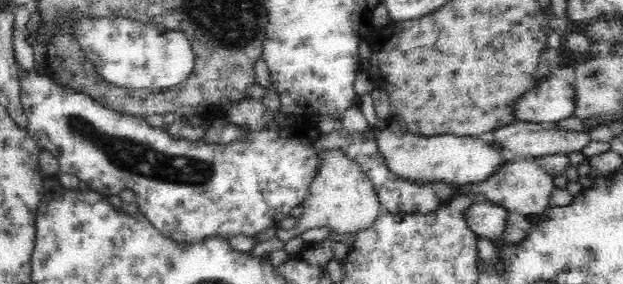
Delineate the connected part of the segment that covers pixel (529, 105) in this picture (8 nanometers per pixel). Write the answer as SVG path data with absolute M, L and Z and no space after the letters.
M550 76L515 100L515 122L555 123L573 116L574 109L573 84Z

